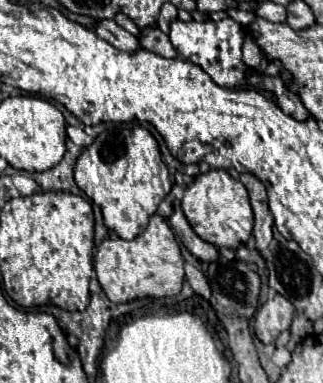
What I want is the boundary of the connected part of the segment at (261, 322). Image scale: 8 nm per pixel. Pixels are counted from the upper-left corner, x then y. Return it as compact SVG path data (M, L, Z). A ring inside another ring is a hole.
M271 293L267 303L255 315L255 335L263 343L275 343L281 331L289 329L295 317L295 307L279 293Z

